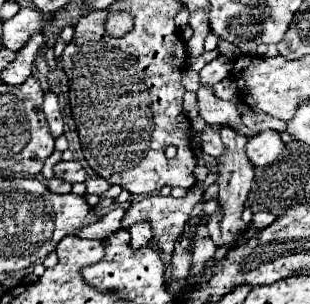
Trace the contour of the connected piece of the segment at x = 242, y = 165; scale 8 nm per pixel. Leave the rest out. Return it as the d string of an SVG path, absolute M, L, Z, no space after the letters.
M221 127L219 133L221 133L221 141L225 145L225 151L221 157L217 157L217 165L209 167L209 171L217 175L217 183L219 183L219 215L213 215L207 223L207 227L209 227L209 235L215 239L215 245L223 247L223 245L233 243L233 239L241 231L247 229L247 225L241 221L241 213L245 209L243 205L245 205L245 199L249 195L253 177L255 177L255 167L249 163L249 159L245 155L247 139L243 135L235 133L229 127Z

